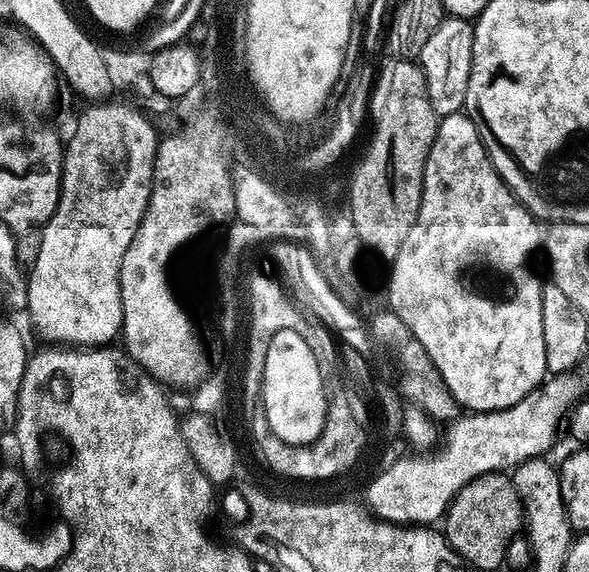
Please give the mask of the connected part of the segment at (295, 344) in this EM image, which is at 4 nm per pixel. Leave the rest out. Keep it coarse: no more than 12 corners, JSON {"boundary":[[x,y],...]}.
{"boundary":[[278,330],[260,386],[274,436],[315,441],[326,382],[310,344]]}

